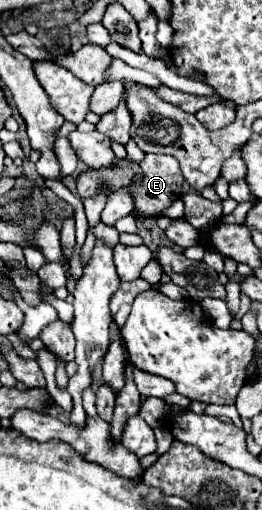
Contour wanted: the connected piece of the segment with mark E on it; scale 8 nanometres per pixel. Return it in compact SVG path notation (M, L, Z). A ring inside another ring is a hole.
M147 154L141 164L131 164L127 160L119 160L117 166L105 170L87 170L77 180L77 192L81 198L91 198L97 190L117 190L117 188L131 188L135 198L135 216L139 218L155 218L163 208L167 208L175 198L179 198L179 190L183 186L183 174L179 164L173 156L167 154Z

